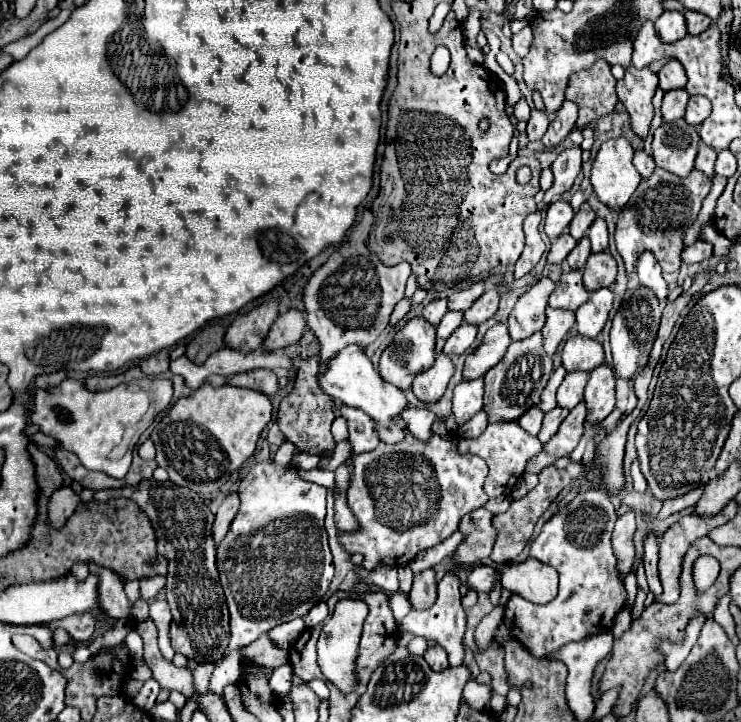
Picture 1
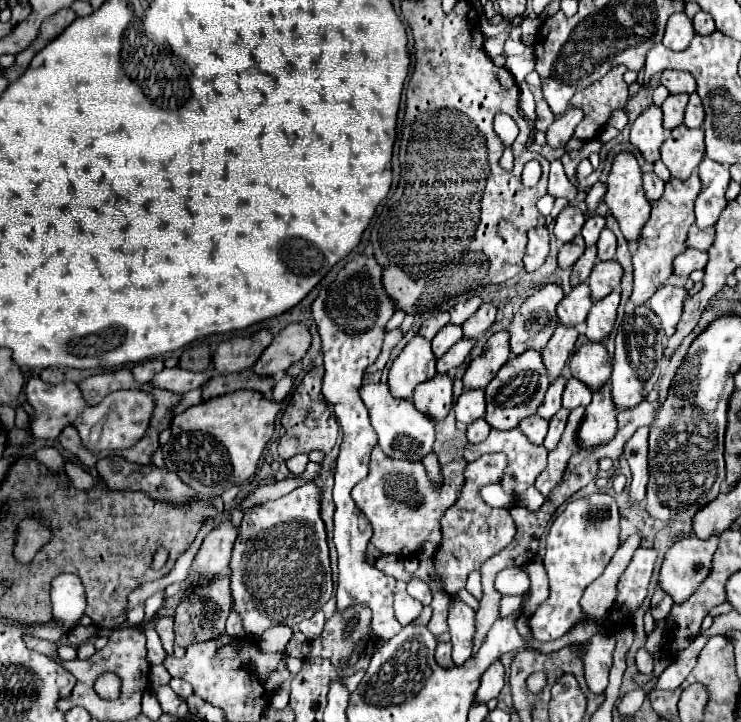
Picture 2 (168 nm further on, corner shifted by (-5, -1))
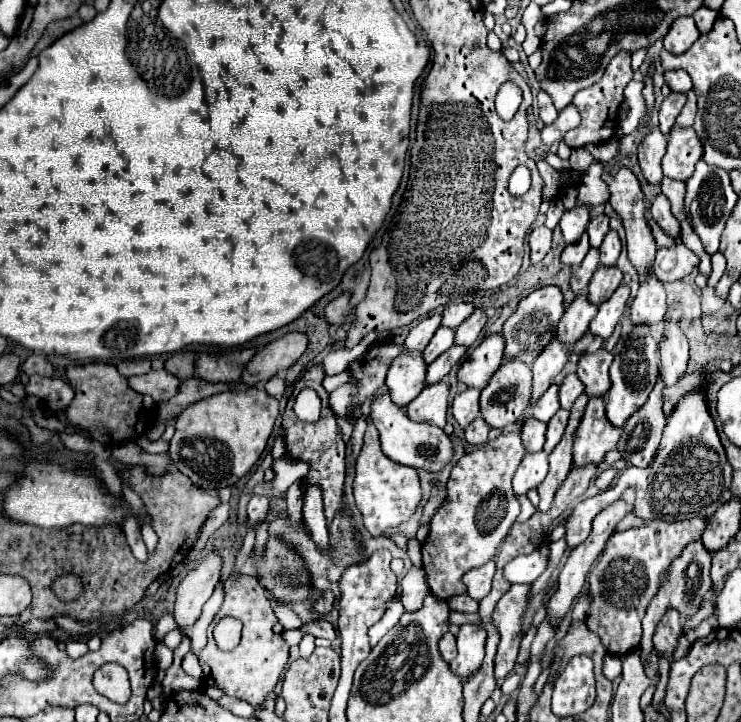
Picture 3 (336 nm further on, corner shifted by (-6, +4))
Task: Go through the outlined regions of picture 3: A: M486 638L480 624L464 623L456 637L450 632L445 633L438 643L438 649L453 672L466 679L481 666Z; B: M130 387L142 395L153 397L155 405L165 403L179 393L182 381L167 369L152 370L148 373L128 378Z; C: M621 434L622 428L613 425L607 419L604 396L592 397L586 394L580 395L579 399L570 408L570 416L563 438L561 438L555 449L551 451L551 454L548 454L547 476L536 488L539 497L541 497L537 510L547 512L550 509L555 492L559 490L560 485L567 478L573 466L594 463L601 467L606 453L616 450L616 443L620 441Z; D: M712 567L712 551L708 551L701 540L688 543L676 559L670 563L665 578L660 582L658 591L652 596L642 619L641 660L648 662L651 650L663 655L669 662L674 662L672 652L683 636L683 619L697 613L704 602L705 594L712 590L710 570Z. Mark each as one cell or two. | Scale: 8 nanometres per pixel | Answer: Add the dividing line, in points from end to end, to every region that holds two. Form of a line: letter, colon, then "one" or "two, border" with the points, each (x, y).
A: two, border (456, 637), (455, 646), (457, 651), (450, 664)
B: one
C: two, border (590, 396), (574, 433), (572, 442), (572, 462), (574, 465)
D: two, border (683, 618), (672, 607), (667, 608), (655, 624), (651, 638), (654, 647)

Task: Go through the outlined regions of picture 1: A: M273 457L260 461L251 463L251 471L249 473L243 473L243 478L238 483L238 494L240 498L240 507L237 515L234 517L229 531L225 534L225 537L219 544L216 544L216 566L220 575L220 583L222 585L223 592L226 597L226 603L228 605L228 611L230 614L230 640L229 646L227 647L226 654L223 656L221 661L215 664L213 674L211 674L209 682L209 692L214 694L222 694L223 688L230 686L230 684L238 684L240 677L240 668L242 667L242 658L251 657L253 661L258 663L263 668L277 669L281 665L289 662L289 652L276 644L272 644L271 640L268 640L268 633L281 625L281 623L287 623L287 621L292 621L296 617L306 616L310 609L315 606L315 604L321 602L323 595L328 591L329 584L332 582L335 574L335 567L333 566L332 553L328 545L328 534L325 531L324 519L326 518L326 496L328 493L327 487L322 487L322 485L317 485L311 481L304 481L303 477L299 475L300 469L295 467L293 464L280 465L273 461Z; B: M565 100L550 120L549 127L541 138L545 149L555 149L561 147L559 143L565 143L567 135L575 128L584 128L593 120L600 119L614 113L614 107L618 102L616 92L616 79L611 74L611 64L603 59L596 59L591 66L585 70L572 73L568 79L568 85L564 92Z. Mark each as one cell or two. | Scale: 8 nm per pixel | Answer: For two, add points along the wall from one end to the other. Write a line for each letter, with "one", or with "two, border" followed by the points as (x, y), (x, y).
A: two, border (267, 634), (262, 634), (253, 642), (247, 644), (241, 650), (242, 657)
B: two, border (565, 100), (572, 100), (577, 105), (576, 127)

